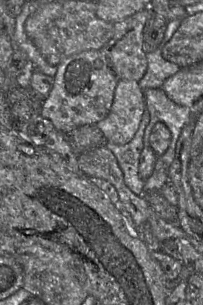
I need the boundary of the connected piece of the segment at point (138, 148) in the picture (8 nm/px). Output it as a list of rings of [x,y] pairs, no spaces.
[[[145,108],[138,130],[132,140],[124,145],[105,142],[106,147],[114,154],[124,176],[126,186],[135,194],[144,194],[145,180],[139,175],[139,159],[144,147],[145,128],[150,121],[150,114]]]

